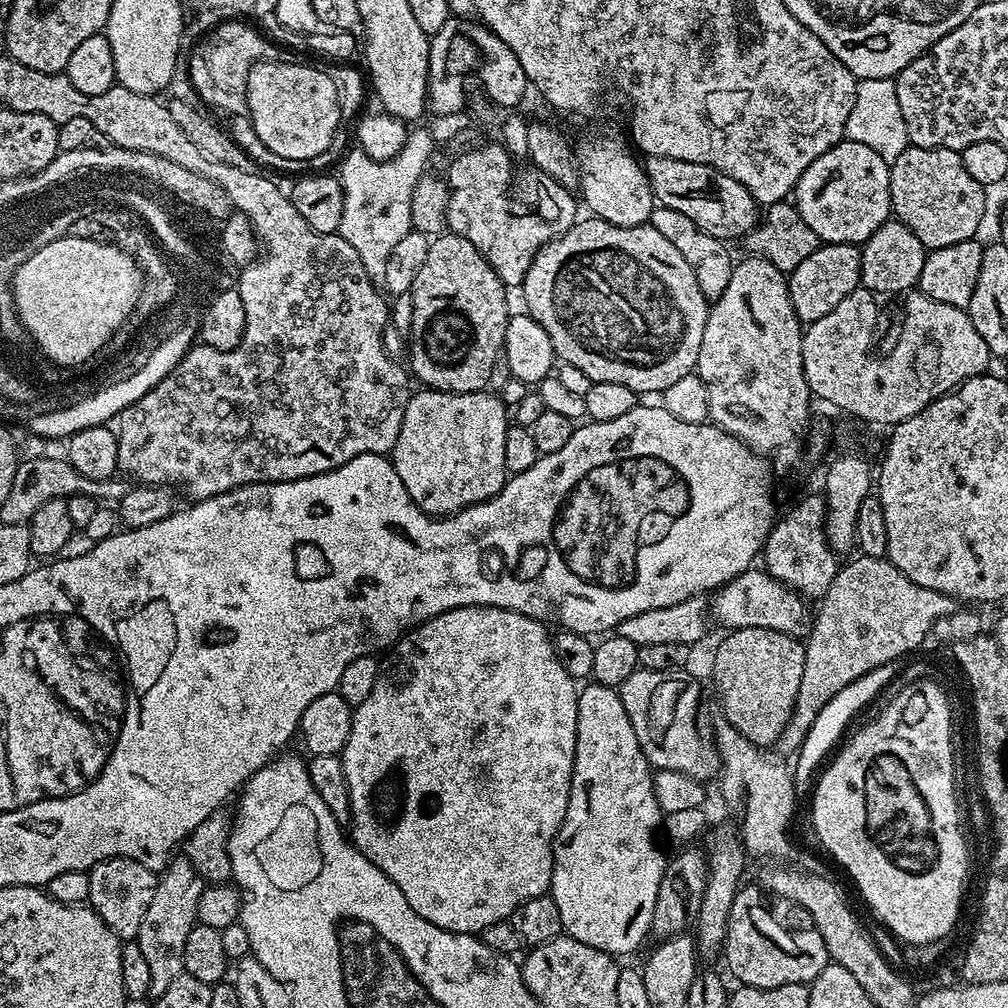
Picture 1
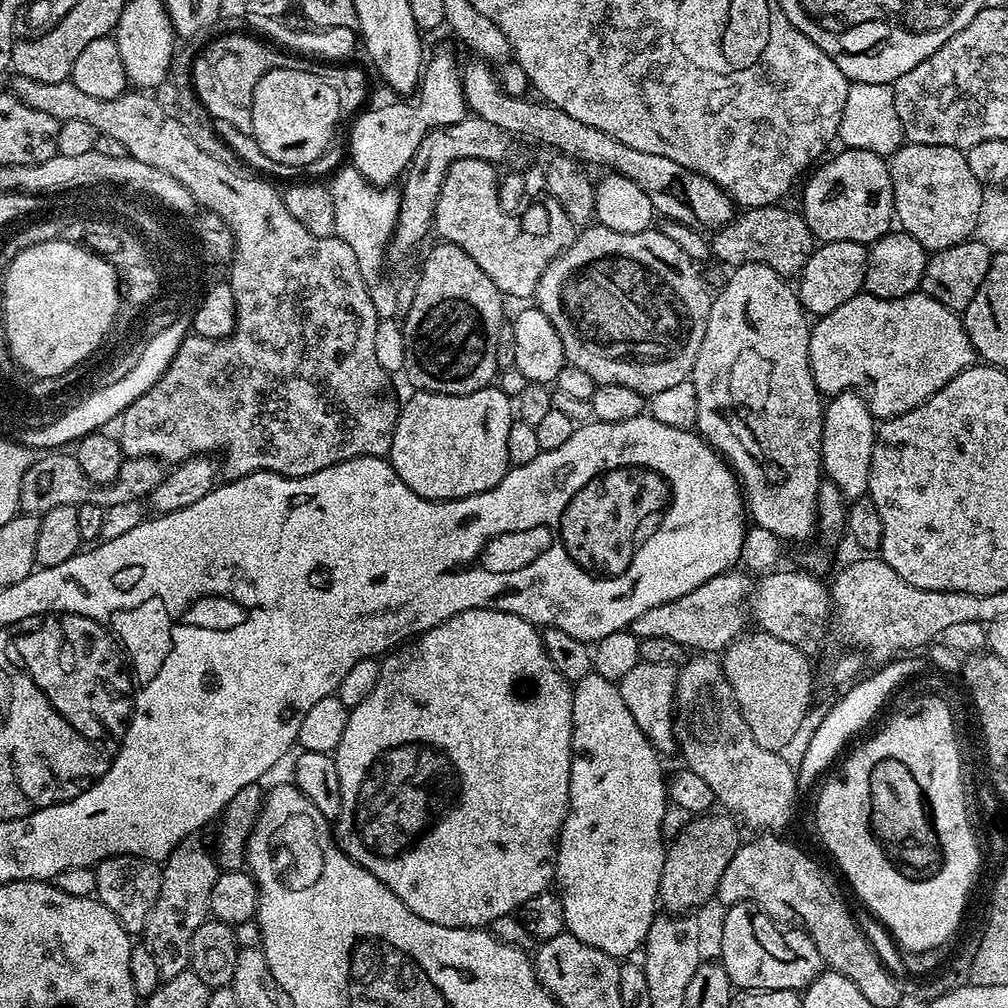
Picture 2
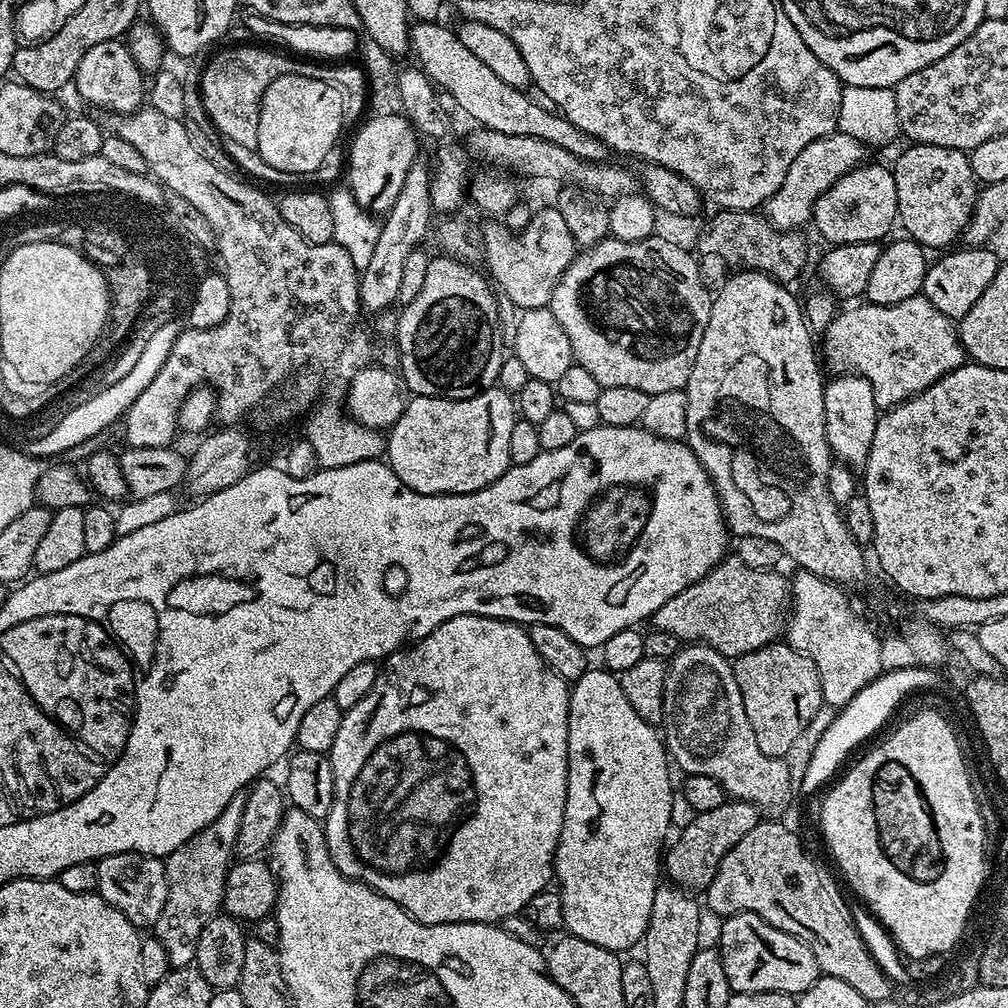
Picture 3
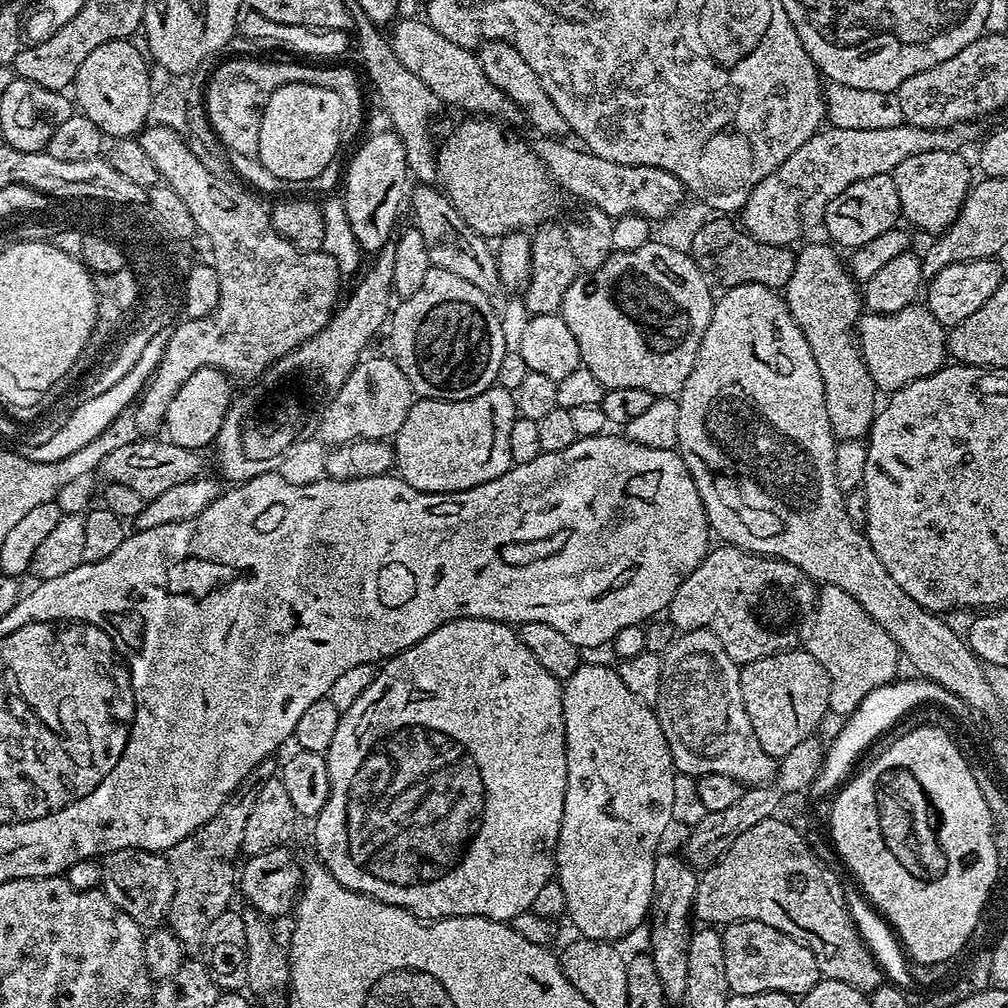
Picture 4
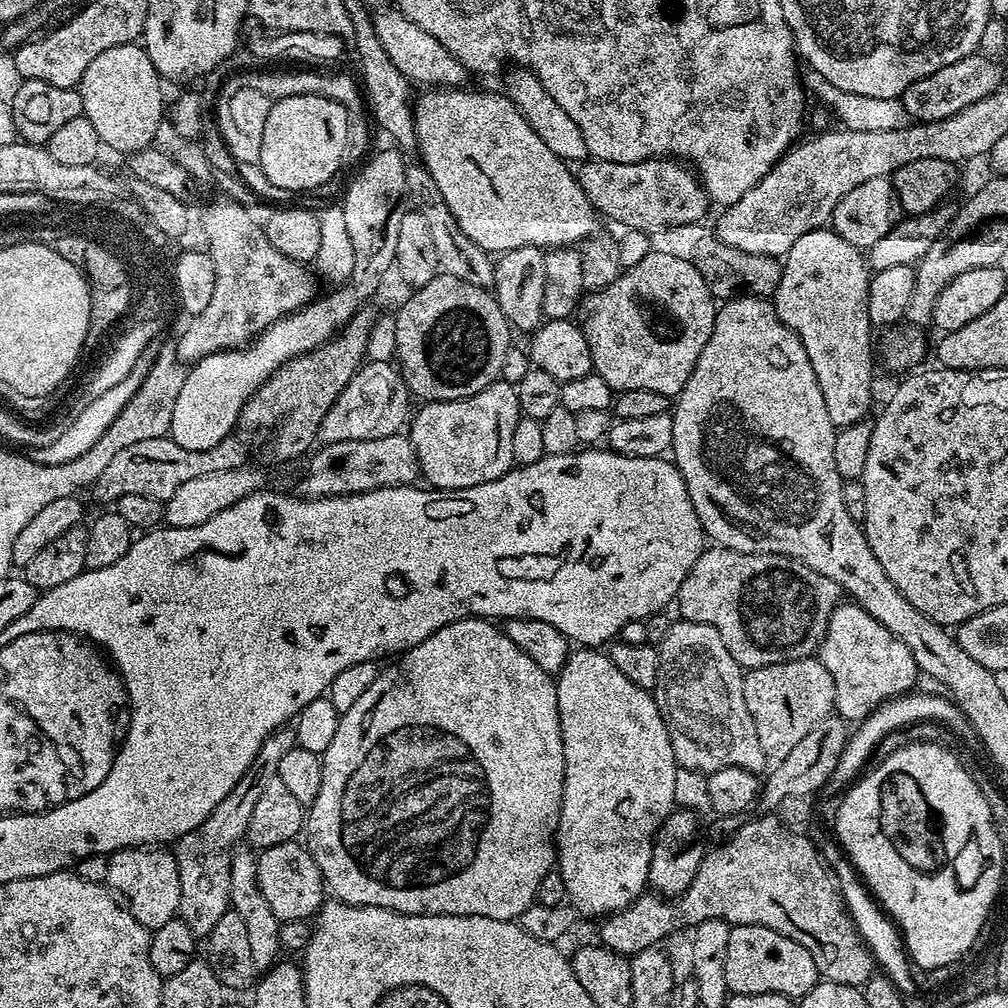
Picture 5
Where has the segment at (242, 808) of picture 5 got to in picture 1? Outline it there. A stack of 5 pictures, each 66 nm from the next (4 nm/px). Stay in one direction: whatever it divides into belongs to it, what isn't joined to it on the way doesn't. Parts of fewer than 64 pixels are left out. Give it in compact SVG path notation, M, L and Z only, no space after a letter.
M183 858L169 859L159 873L154 898L146 909L146 918L142 918L140 933L135 939L146 962L150 962L150 993L153 997L161 996L166 986L184 972L186 938L190 938L190 930L198 923L198 898L202 898L205 886L206 881L200 877L198 870L194 870L194 866Z

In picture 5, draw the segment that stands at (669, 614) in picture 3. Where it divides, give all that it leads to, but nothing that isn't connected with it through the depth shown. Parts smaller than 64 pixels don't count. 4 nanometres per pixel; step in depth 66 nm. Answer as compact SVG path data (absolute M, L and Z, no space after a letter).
M712 546L701 552L698 562L694 562L690 574L686 574L686 578L678 590L674 604L675 607L680 607L679 615L683 619L694 623L706 623L720 631L722 641L726 644L726 649L729 650L730 654L733 655L741 667L747 670L749 668L770 666L778 662L809 659L819 649L822 638L826 634L826 626L830 622L830 614L835 610L837 604L841 603L841 600L842 593L838 585L830 582L830 578L826 578L822 574L810 570L810 566L806 566L800 560L792 560L788 556L779 556L778 554L770 554L769 552L739 552L738 550Z

